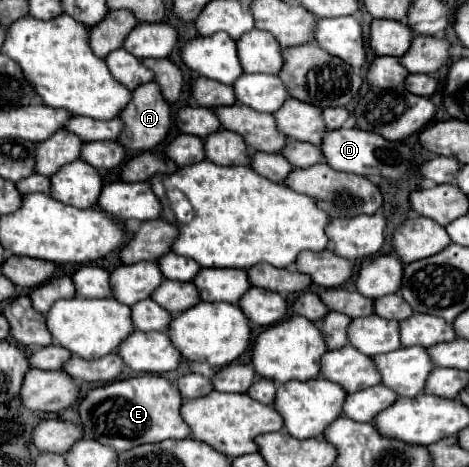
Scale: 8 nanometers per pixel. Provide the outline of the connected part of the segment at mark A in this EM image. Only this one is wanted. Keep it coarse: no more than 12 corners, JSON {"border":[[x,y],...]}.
{"border":[[154,81],[132,91],[116,141],[150,151],[168,135],[170,107]]}

